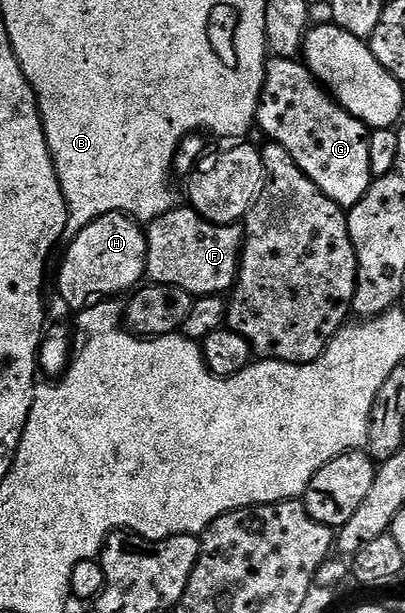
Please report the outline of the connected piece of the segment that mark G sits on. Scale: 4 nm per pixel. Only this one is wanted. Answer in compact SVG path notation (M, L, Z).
M269 59L256 111L258 128L290 158L339 208L349 209L366 194L374 179L370 170L370 129L341 108L299 59Z

